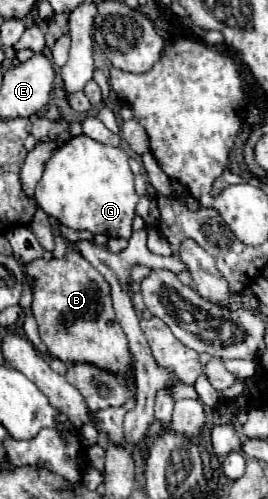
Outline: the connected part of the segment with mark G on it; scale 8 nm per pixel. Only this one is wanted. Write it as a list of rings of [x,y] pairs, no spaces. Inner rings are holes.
[[[81,135],[73,137],[53,153],[45,165],[41,181],[37,183],[35,199],[49,217],[71,229],[129,239],[139,195],[133,187],[133,171],[129,169],[127,155],[117,147]]]

